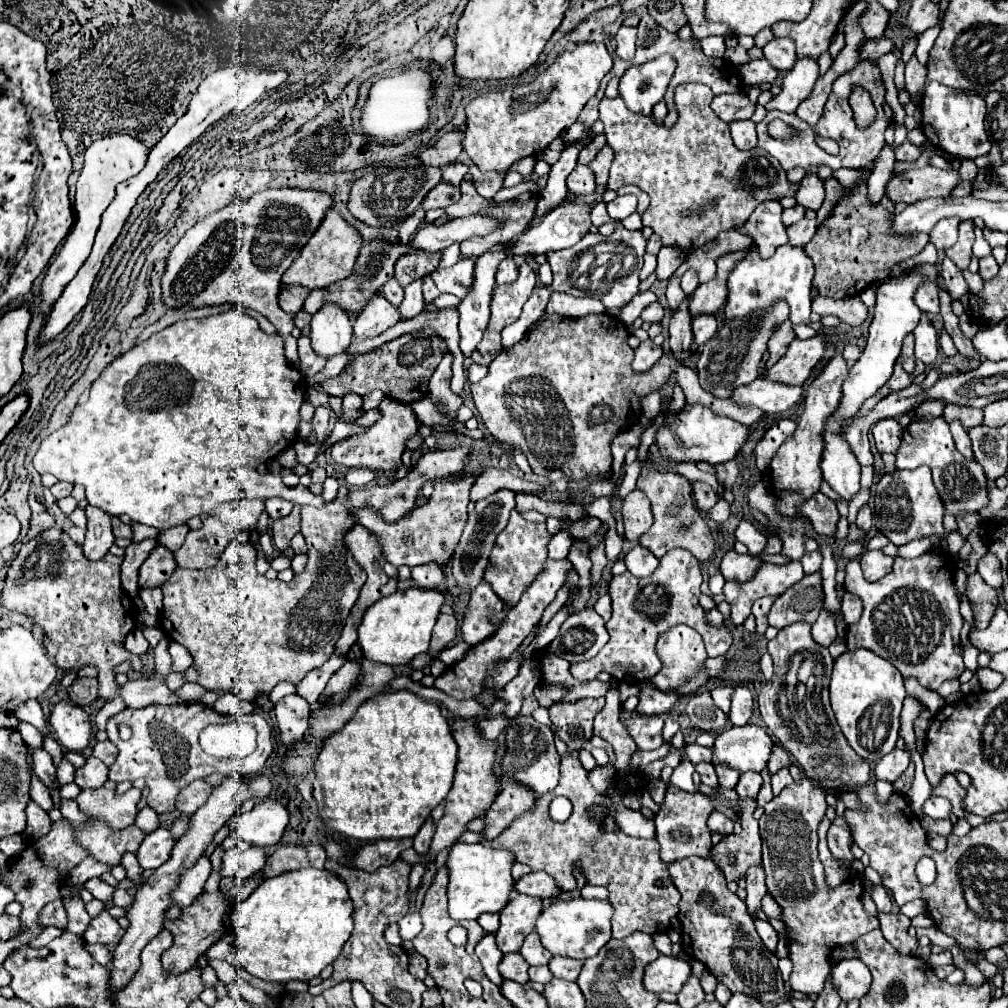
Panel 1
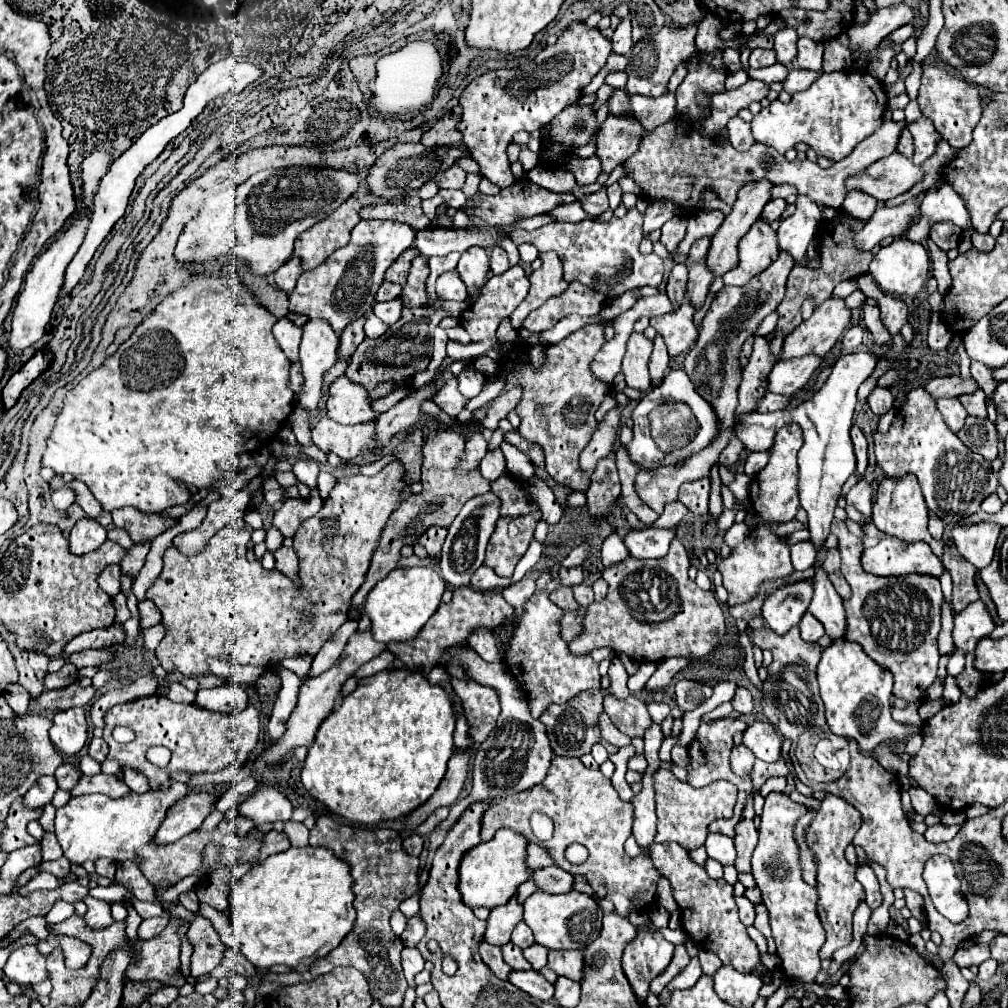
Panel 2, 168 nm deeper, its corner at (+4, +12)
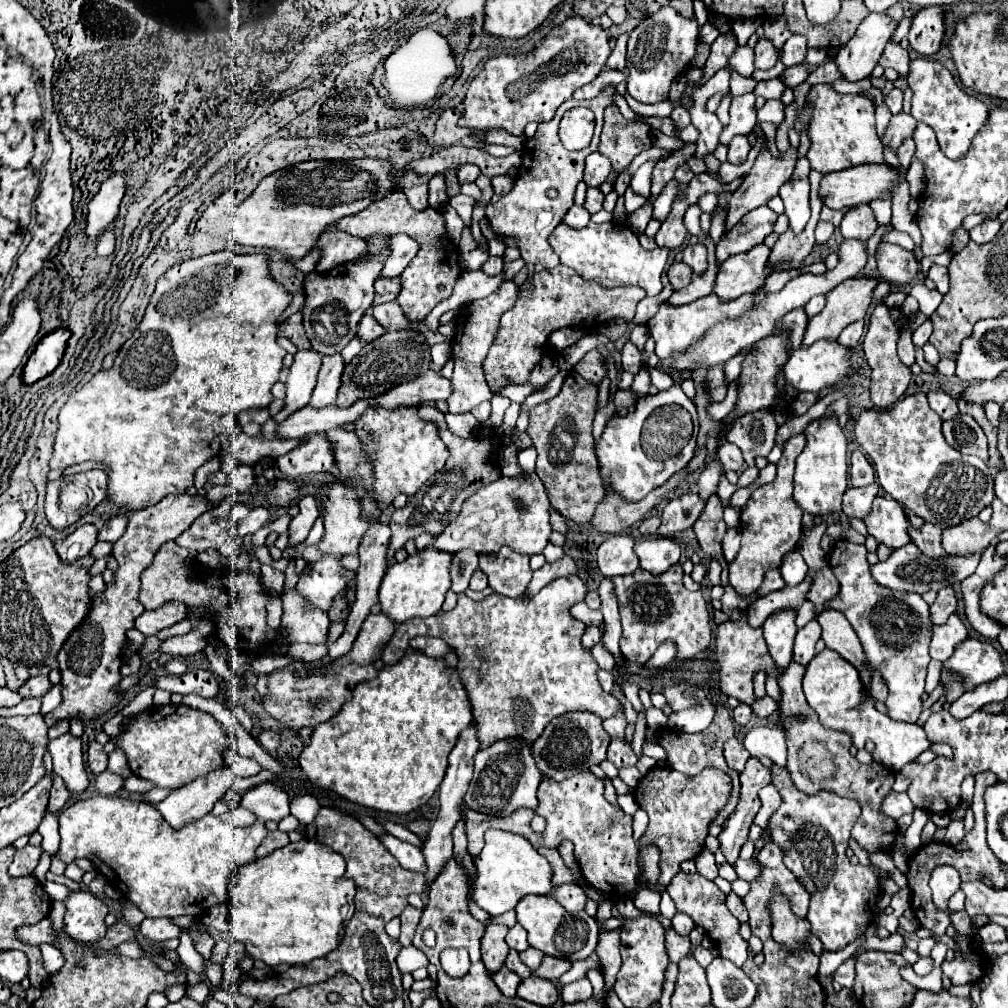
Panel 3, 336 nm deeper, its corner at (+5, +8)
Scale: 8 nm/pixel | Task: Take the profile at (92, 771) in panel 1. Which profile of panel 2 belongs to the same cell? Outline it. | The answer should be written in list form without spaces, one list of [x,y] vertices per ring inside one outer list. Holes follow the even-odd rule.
[[[62,764],[56,772],[54,772],[54,778],[58,780],[58,786],[62,788],[62,790],[72,790],[76,784],[78,784],[78,780],[80,780],[80,770],[74,766],[74,764]]]

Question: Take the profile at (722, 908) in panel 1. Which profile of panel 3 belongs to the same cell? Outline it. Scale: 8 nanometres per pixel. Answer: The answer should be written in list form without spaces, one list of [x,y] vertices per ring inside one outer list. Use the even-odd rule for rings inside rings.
[[[679,872],[677,876],[673,876],[667,892],[673,898],[677,910],[689,914],[695,920],[695,924],[699,924],[707,930],[707,936],[713,940],[715,948],[719,950],[719,954],[723,958],[735,962],[737,966],[743,966],[743,962],[747,960],[747,954],[749,954],[749,946],[739,936],[739,920],[729,912],[727,904],[725,904],[725,894],[711,880],[707,880],[701,874]]]

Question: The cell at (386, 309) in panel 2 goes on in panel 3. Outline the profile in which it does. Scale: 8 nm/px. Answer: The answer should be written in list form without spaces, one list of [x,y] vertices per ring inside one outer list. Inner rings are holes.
[[[365,314],[363,318],[361,318],[361,322],[359,322],[359,330],[357,330],[357,338],[361,340],[361,342],[373,342],[375,338],[379,338],[379,336],[383,336],[385,334],[385,328],[381,328],[379,324],[377,324],[377,320],[373,320],[371,318],[371,314]]]

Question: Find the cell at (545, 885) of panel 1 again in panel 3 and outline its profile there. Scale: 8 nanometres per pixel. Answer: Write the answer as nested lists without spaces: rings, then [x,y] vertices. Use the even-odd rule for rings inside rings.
[[[563,884],[563,886],[557,886],[555,892],[553,892],[555,900],[563,904],[563,908],[567,908],[569,912],[581,912],[585,908],[585,892],[581,886],[577,884]]]

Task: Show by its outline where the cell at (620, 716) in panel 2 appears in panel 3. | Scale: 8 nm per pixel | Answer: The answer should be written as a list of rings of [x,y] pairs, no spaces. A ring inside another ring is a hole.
[[[579,576],[557,578],[533,596],[523,594],[519,598],[505,598],[499,594],[491,594],[481,602],[473,602],[465,594],[459,594],[459,602],[451,612],[441,610],[437,612],[437,616],[405,620],[397,624],[393,638],[381,652],[381,660],[385,664],[395,664],[409,650],[409,640],[413,636],[435,636],[445,640],[451,648],[455,648],[459,656],[459,674],[473,704],[473,722],[477,728],[479,750],[489,748],[499,740],[509,740],[513,736],[527,744],[533,744],[541,736],[543,728],[557,716],[579,710],[593,712],[605,720],[613,716],[617,708],[621,708],[619,700],[603,692],[597,682],[599,666],[591,652],[581,644],[585,624],[569,614],[569,608],[581,602],[585,594],[587,586]]]

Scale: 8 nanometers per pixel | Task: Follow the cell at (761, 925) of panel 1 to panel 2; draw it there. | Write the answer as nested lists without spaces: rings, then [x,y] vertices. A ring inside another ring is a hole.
[[[744,896],[736,898],[736,904],[738,904],[738,910],[740,910],[740,920],[742,920],[742,924],[744,924],[744,926],[752,926],[752,924],[754,924],[754,918],[756,918],[754,904],[752,904],[748,898],[744,898]]]

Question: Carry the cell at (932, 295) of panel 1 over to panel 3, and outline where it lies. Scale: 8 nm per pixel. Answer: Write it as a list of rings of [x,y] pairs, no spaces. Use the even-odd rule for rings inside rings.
[[[879,244],[875,258],[879,276],[893,284],[909,284],[919,272],[919,262],[915,254],[895,244]]]

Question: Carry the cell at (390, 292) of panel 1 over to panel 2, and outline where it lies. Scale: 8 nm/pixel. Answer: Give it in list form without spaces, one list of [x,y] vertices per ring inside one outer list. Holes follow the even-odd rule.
[[[384,280],[382,286],[380,286],[378,292],[376,292],[376,300],[378,300],[378,302],[382,302],[382,300],[394,300],[400,292],[402,292],[402,284]]]

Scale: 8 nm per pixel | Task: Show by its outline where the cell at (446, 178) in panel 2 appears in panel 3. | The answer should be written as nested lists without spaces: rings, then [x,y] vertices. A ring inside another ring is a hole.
[[[465,164],[457,170],[457,176],[459,176],[459,182],[465,184],[465,182],[475,182],[475,178],[481,174],[481,170],[475,166],[475,164]]]

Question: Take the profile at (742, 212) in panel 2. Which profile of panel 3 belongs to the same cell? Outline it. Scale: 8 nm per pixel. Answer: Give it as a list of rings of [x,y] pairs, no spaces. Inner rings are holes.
[[[763,136],[763,140],[765,140],[765,144],[763,144],[759,156],[755,158],[755,164],[753,164],[751,172],[745,176],[743,184],[741,184],[741,186],[739,186],[739,188],[729,196],[727,230],[729,230],[733,224],[737,224],[737,222],[747,214],[747,212],[751,212],[753,208],[759,208],[759,206],[767,204],[773,196],[777,196],[779,186],[781,186],[787,178],[791,178],[791,174],[793,174],[793,168],[795,168],[795,162],[797,162],[797,148],[791,146],[787,152],[781,152],[779,158],[775,158],[775,156],[769,152],[767,138],[765,138],[765,136]]]

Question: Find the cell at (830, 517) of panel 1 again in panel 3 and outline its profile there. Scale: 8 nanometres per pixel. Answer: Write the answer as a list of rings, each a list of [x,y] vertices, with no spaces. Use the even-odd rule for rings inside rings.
[[[839,540],[835,548],[829,552],[829,566],[837,576],[841,590],[833,600],[825,602],[825,608],[839,610],[845,614],[865,648],[867,664],[871,666],[871,670],[877,670],[887,680],[887,716],[901,722],[917,722],[921,714],[919,696],[923,694],[927,664],[931,660],[931,624],[927,602],[919,594],[903,594],[879,586],[871,576],[867,550],[861,544]]]

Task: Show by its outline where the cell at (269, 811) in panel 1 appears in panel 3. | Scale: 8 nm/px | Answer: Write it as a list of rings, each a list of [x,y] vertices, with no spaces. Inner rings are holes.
[[[263,782],[247,790],[241,804],[251,810],[259,820],[283,820],[289,816],[289,796],[271,782]]]

